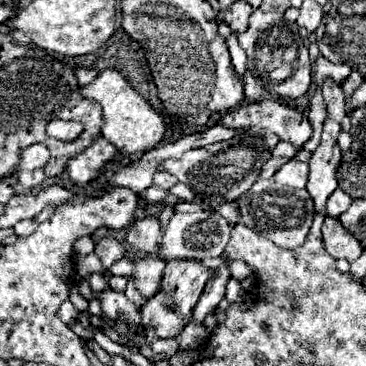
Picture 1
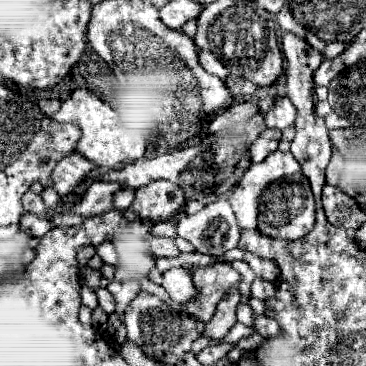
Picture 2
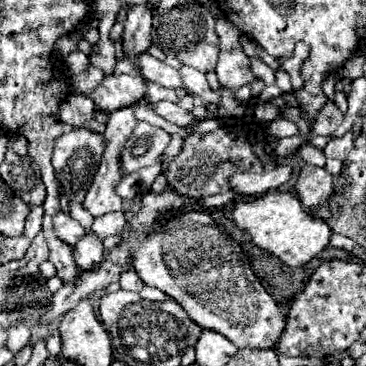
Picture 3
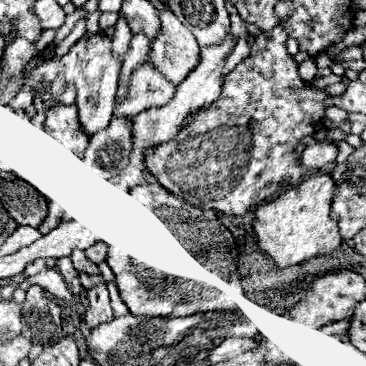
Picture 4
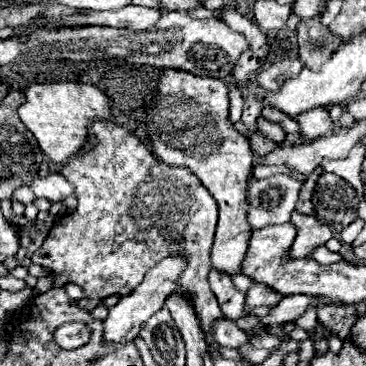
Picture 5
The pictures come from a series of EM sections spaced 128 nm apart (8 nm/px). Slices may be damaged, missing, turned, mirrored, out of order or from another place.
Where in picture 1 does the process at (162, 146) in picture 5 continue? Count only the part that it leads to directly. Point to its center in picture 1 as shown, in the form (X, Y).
(191, 62)

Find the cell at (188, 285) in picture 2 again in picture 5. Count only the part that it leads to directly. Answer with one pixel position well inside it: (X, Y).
(224, 332)

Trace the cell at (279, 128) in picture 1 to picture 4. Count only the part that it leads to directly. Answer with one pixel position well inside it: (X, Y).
(81, 263)

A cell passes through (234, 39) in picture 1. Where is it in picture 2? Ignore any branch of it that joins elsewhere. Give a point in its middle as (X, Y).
(210, 63)

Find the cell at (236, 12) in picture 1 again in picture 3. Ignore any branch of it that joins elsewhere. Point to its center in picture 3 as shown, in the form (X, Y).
(213, 350)

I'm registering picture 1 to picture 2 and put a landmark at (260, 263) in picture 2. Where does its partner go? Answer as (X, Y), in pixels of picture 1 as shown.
(241, 271)

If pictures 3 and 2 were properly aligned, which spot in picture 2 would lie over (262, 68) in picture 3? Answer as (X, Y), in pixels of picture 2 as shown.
(92, 289)

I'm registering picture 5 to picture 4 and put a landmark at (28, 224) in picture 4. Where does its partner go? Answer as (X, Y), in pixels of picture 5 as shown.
(336, 176)

